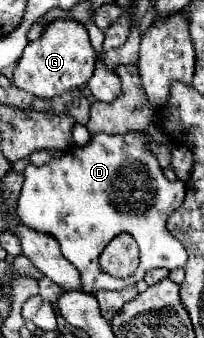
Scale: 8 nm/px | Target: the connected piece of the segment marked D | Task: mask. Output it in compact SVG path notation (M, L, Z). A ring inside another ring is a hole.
M156 121L150 123L148 131L142 133L126 133L126 135L92 135L90 143L84 147L74 147L64 153L64 157L54 157L44 165L28 165L24 169L24 185L20 191L16 215L20 223L34 231L44 231L52 235L60 243L62 255L80 271L82 285L88 293L96 293L98 289L124 289L128 285L136 285L146 271L156 267L178 269L186 265L186 249L180 245L176 237L172 237L166 229L166 219L172 211L176 211L186 195L186 187L182 181L168 181L156 161L156 157L148 151L146 139L154 139L158 143L168 143L168 135L158 129ZM130 231L140 247L140 265L134 275L126 279L116 279L104 273L98 265L98 257L104 247L112 241L114 235Z

